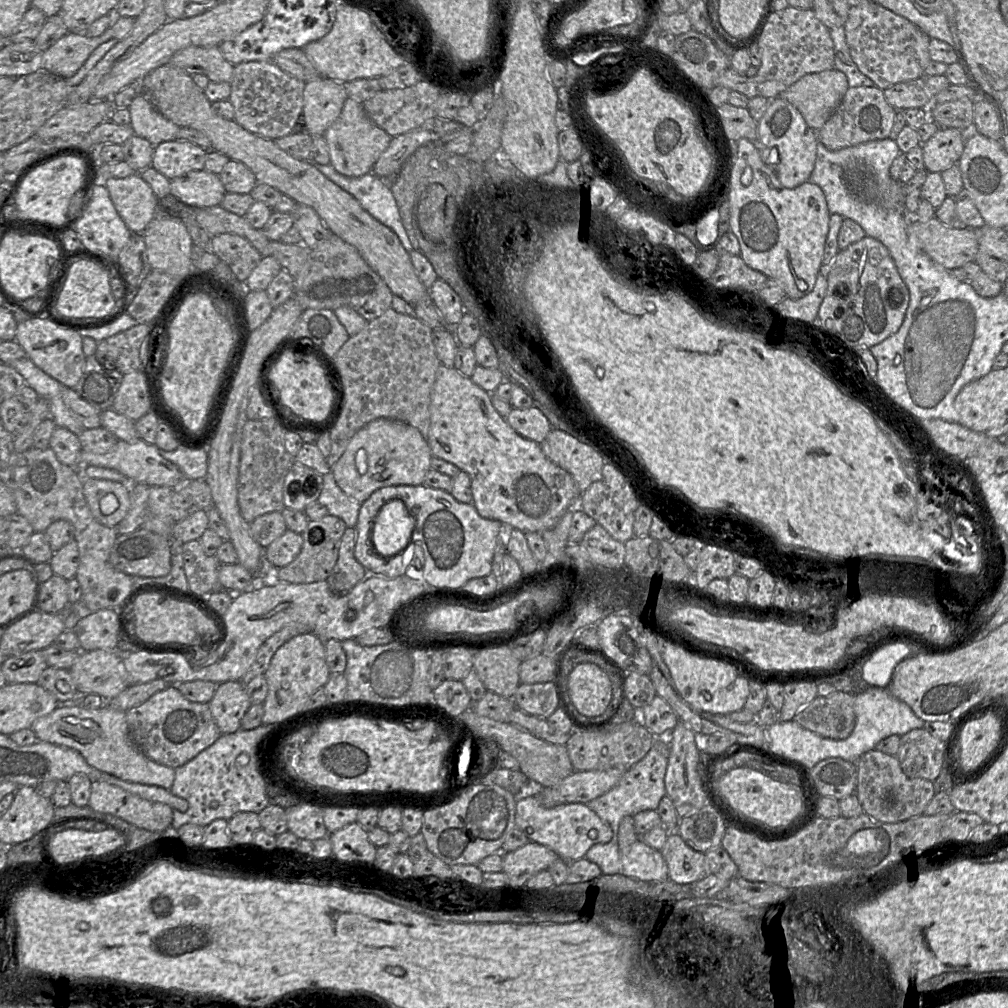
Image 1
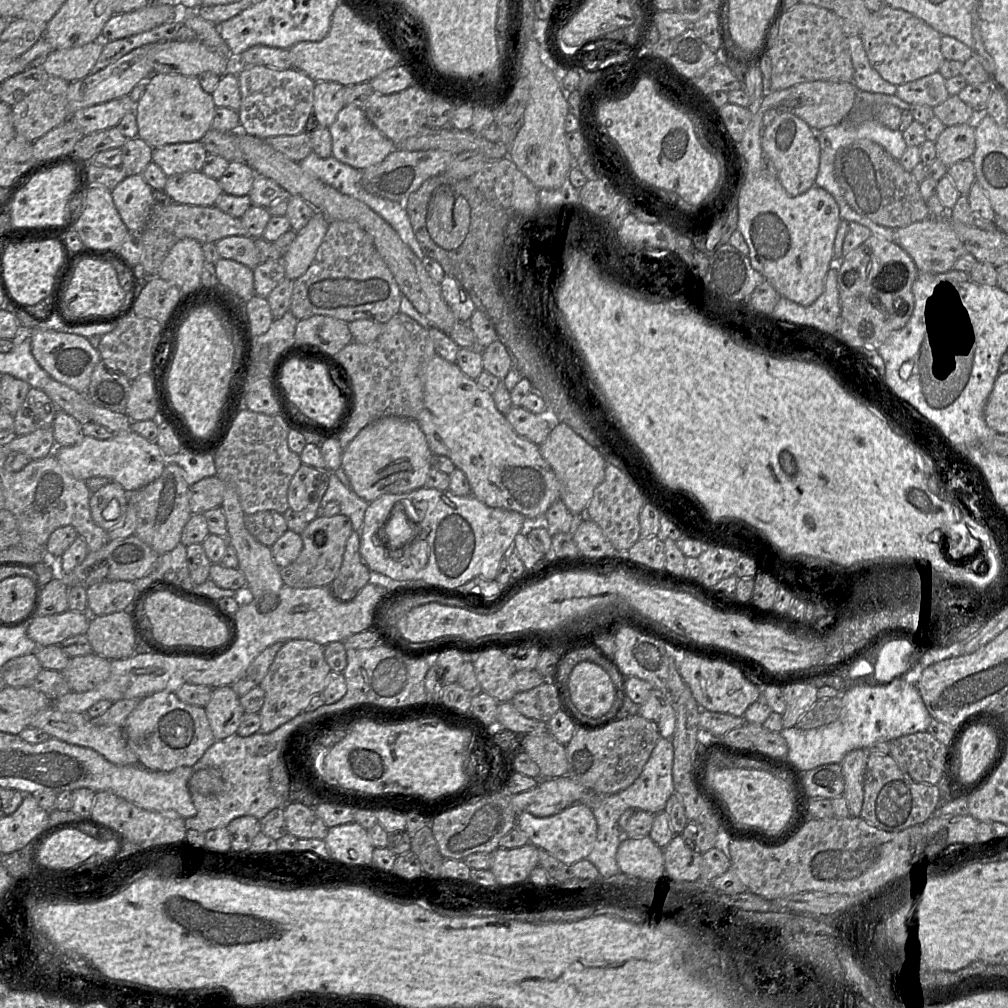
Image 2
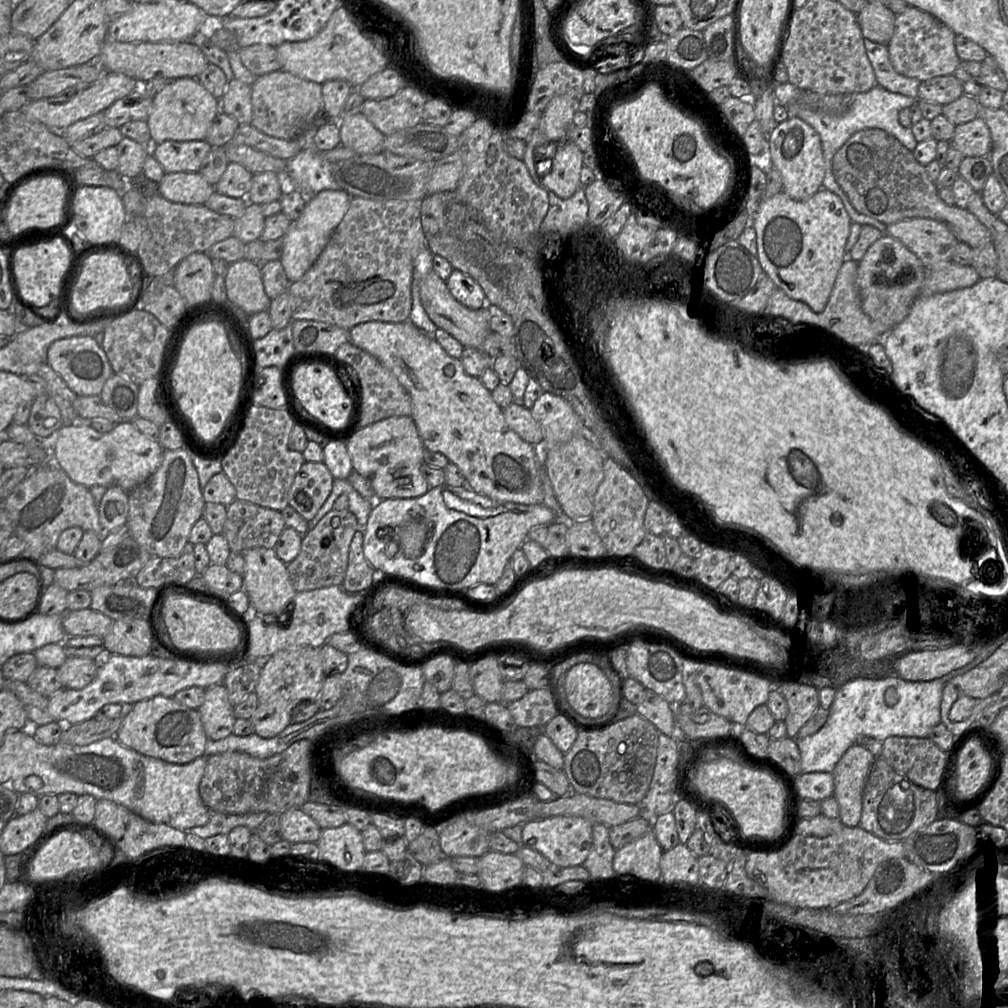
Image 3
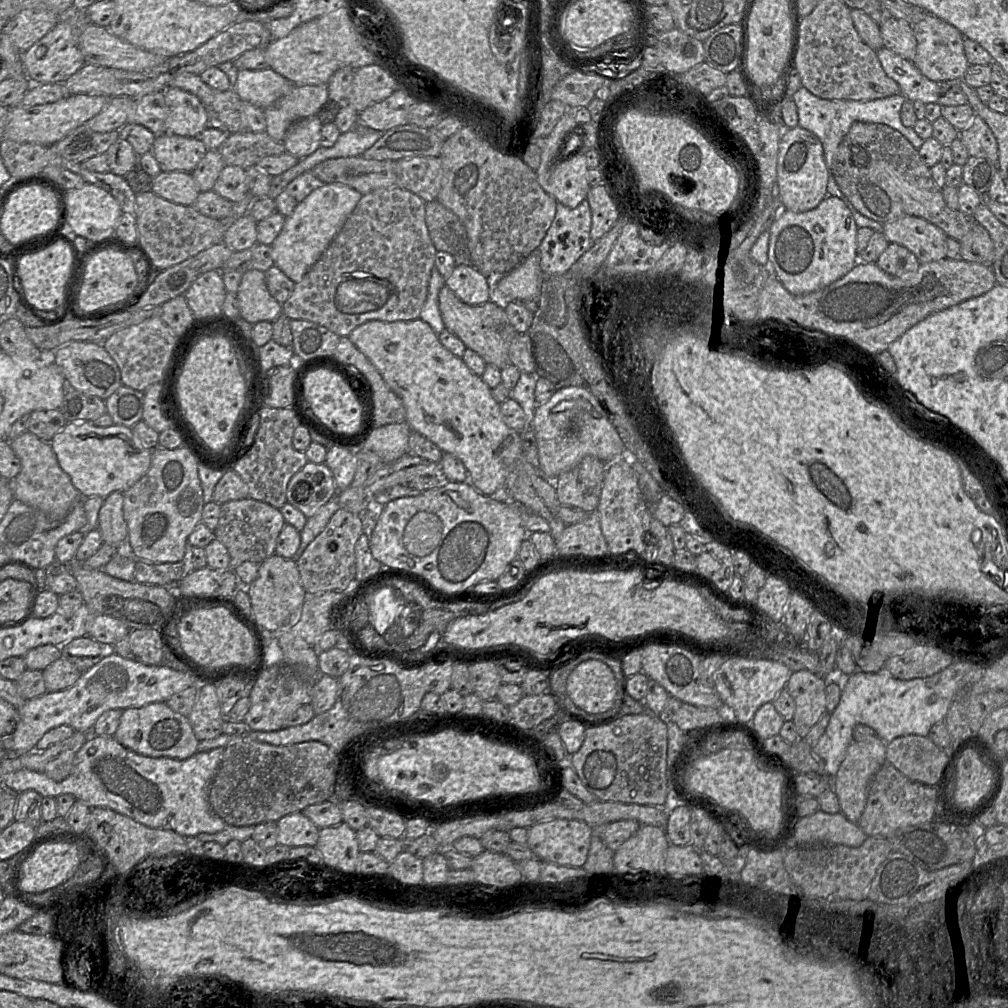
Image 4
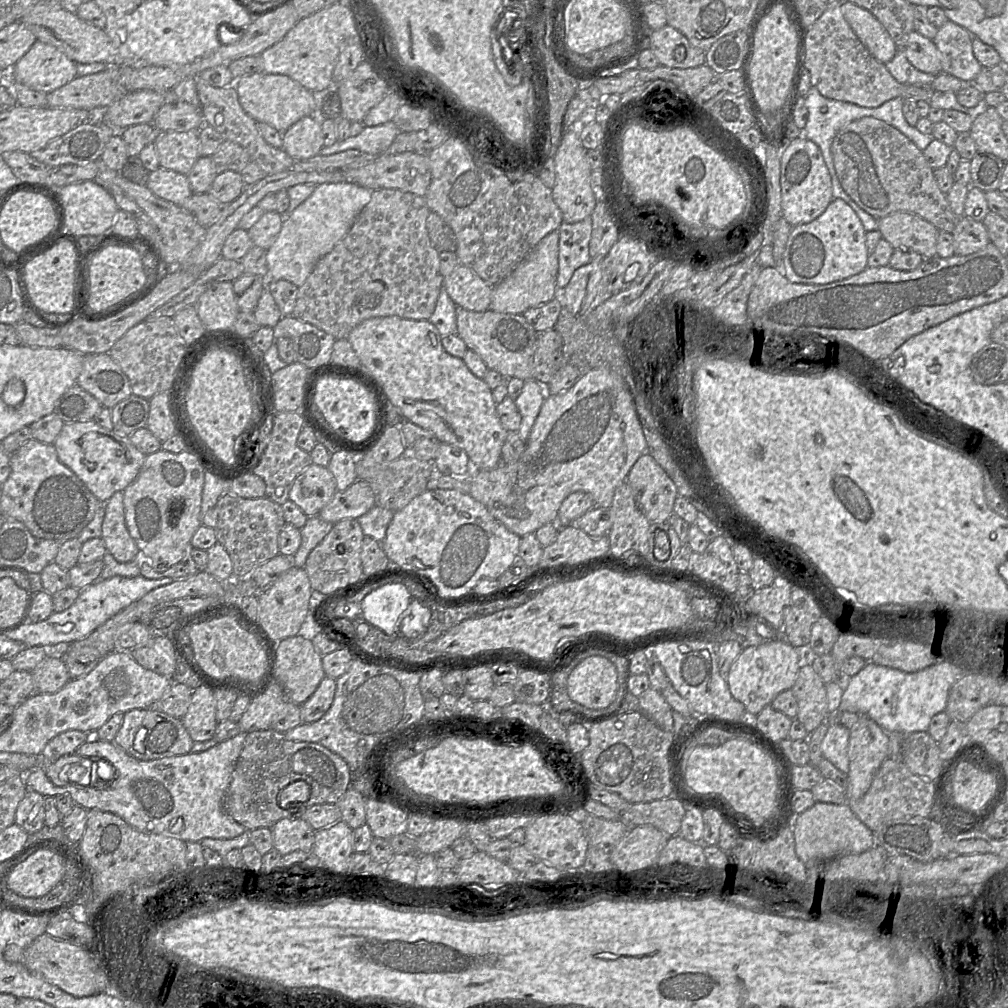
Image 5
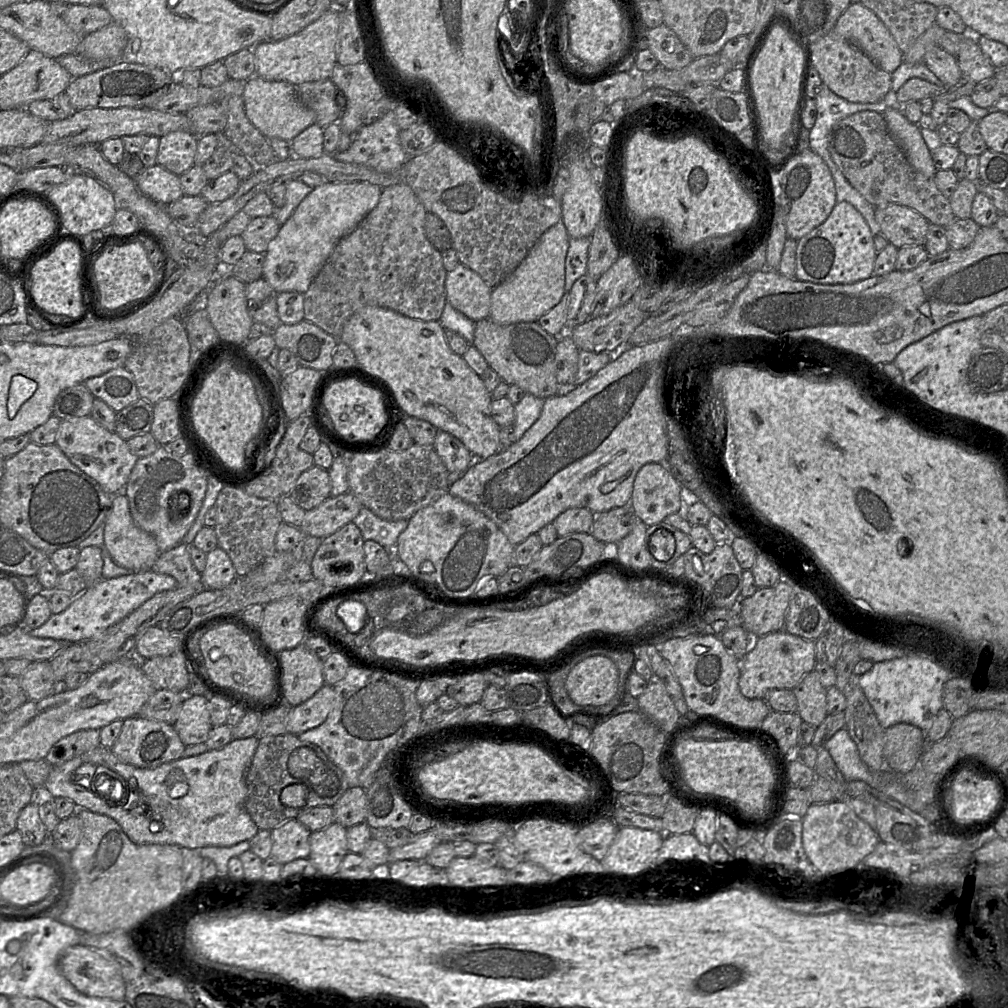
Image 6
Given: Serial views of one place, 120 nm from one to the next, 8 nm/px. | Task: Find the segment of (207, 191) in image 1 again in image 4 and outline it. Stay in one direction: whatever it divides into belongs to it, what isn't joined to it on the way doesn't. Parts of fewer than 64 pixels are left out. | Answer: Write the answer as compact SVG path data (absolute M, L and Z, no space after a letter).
M160 172L152 181L152 192L177 205L193 206L201 193L191 173Z

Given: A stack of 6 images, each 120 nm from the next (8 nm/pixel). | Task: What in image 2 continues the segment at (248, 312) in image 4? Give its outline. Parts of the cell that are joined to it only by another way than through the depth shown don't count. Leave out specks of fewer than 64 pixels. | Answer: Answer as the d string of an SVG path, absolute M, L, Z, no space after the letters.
M220 259L215 271L221 285L246 302L255 295L254 273L247 266L233 260Z

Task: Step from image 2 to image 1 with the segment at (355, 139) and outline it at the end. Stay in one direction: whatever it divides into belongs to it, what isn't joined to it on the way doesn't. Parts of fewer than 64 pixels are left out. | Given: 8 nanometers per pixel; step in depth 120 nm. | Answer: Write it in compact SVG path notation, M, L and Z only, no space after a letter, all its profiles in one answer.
M348 97L336 121L324 134L330 164L335 170L347 177L361 177L371 173L374 164L386 150L392 137L379 128L366 114L363 104Z

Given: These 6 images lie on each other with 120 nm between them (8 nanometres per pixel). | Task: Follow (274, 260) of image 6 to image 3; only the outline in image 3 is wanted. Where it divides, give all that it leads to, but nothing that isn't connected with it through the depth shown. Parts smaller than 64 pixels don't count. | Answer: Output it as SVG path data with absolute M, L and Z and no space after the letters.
M324 190L307 198L300 217L291 221L288 231L283 236L280 261L290 283L298 281L317 260L348 211L350 200L351 196L345 190Z

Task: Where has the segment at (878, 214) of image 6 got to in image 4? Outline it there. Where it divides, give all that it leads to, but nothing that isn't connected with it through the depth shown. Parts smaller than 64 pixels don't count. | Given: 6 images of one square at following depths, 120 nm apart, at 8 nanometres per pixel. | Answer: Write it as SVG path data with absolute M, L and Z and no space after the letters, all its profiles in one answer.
M905 216L883 225L882 232L889 243L911 251L920 264L946 258L948 236L923 218Z

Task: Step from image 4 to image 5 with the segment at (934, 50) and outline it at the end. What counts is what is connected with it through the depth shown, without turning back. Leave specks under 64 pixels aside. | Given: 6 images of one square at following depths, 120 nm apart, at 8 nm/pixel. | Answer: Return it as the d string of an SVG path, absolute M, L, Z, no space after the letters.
M950 20L938 28L933 42L941 56L941 73L974 83L982 65L973 53L973 38L969 31Z

